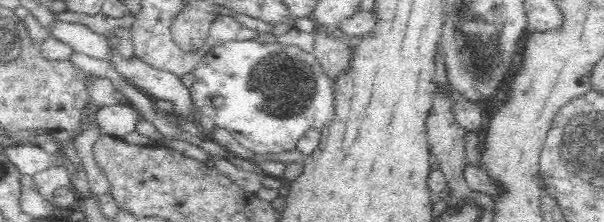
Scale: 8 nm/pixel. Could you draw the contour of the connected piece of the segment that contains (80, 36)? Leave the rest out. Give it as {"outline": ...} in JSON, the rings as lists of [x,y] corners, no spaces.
{"outline":[[[55,22],[56,27],[52,35],[65,43],[68,43],[74,52],[81,52],[93,58],[105,58],[107,47],[103,39],[89,27],[80,23]]]}

